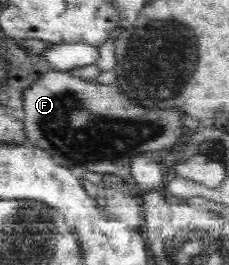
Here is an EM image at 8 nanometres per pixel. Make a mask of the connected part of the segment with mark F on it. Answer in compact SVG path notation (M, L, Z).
M50 71L27 90L23 91L24 120L23 128L27 135L27 142L34 143L34 147L43 149L52 156L60 165L72 167L82 165L88 161L118 161L122 155L128 159L134 153L148 153L158 151L165 147L170 150L170 145L182 136L182 123L180 123L180 109L148 109L144 105L136 104L130 96L124 95L112 85L94 85L90 81L72 76L69 72Z

